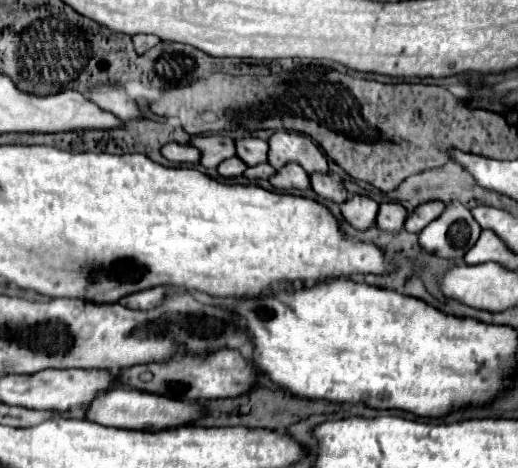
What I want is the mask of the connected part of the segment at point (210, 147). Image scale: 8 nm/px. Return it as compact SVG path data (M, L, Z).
M192 137L190 145L196 145L202 149L202 159L200 163L204 167L218 167L224 159L236 155L234 141L230 137Z

